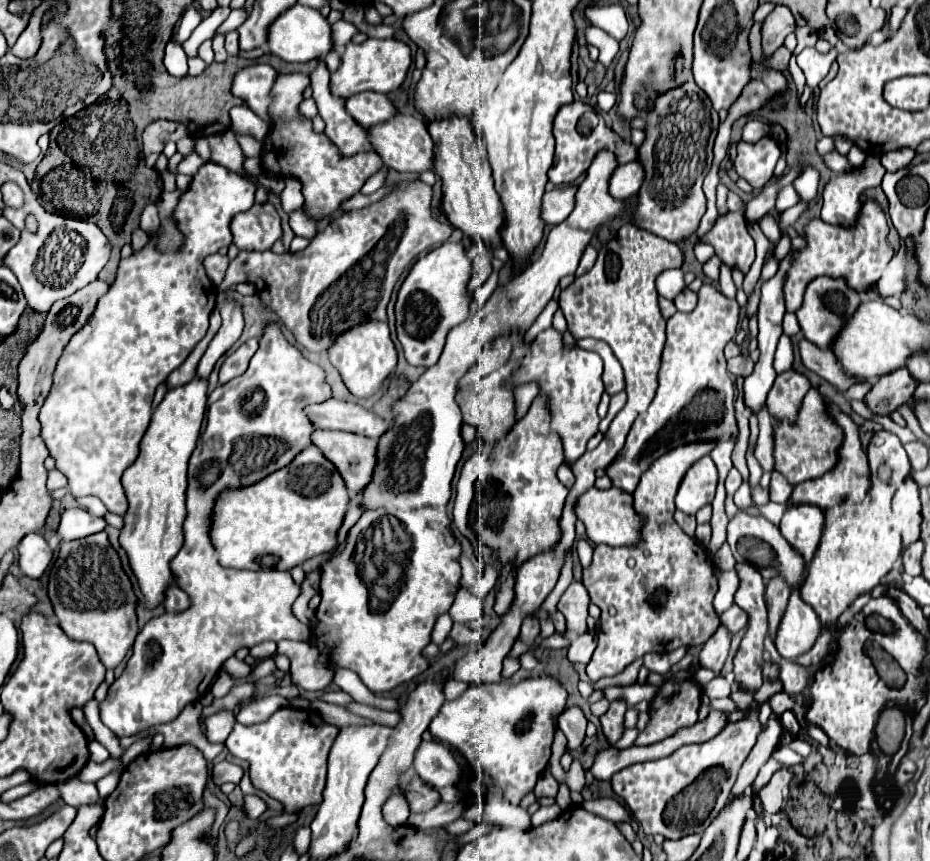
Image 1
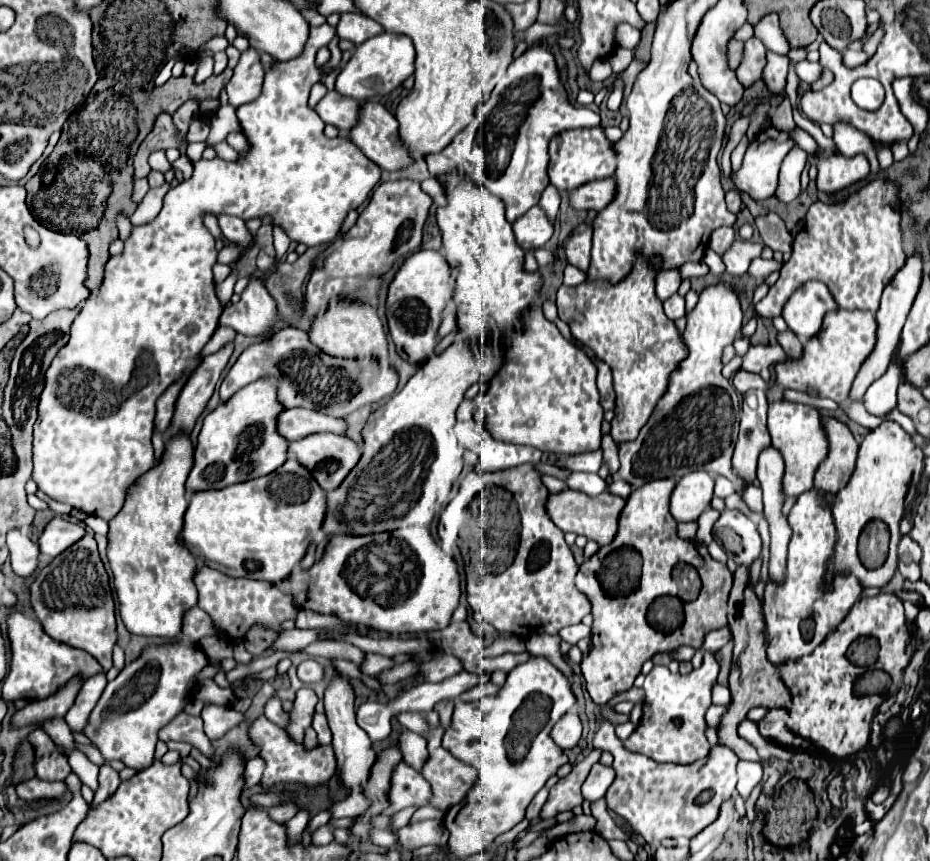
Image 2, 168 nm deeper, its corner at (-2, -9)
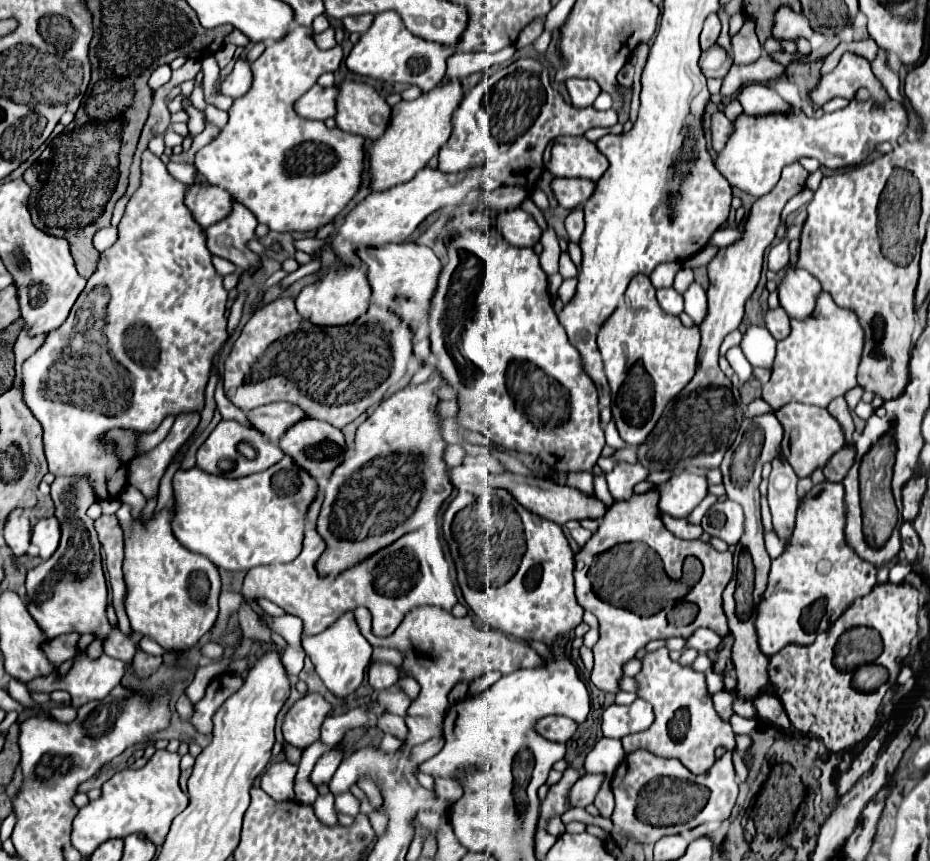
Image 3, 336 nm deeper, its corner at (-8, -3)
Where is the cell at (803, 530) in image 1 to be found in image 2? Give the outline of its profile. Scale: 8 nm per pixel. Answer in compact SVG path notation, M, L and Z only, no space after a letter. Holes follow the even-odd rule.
M809 489L797 499L789 513L789 525L793 529L793 537L789 543L785 581L775 583L767 579L763 593L763 615L767 621L767 659L775 665L813 653L813 649L823 643L829 631L839 625L839 621L847 615L863 591L857 577L835 575L829 579L827 563L835 551L837 531L833 525L831 507L825 505L817 489ZM827 583L833 589L823 589Z

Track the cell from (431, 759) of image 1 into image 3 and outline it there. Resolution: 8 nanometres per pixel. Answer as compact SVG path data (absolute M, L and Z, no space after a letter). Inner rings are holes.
M393 713L381 715L381 719L379 719L379 729L385 731L385 733L391 733L393 737L397 737L397 739L401 739L401 741L405 741L407 735L409 735L409 729L407 729L407 725L405 725L405 719L399 717L399 715L393 715Z

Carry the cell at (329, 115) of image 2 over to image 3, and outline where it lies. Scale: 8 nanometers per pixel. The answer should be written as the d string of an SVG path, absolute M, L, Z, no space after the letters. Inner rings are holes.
M313 85L297 103L295 111L305 119L329 119L337 115L337 87Z

